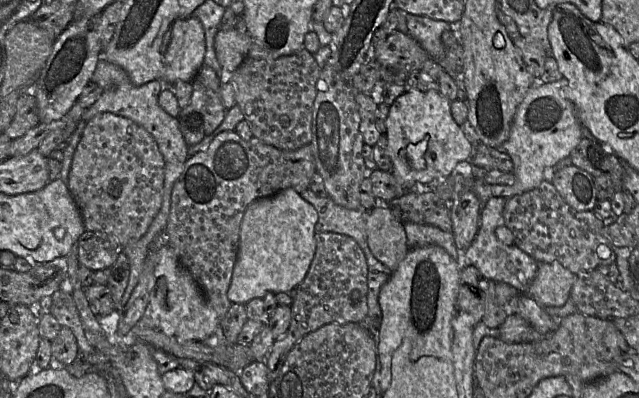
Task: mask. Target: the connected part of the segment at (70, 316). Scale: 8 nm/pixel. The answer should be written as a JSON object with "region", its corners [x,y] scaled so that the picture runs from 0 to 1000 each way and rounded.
{"region":[[[106,696],[95,714],[94,726],[81,746],[69,751],[56,774],[58,784],[77,784],[99,819],[110,827],[116,839],[127,892],[141,889],[149,877],[133,849],[133,822],[125,804],[119,766],[110,739],[110,716]]]}

